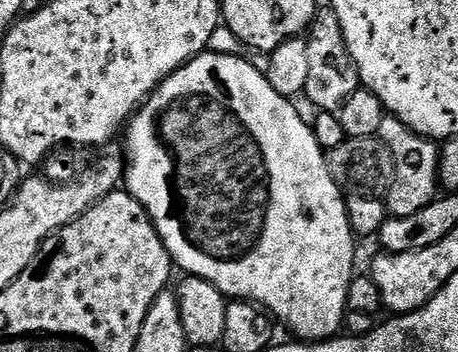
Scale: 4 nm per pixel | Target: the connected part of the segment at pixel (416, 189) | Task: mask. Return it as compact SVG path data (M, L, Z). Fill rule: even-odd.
M386 115L383 119L383 127L379 127L377 136L395 159L395 179L387 198L390 214L402 217L415 215L415 211L423 211L423 207L436 201L439 196L441 151L438 142L419 135L414 129L407 127L407 123L392 115Z

